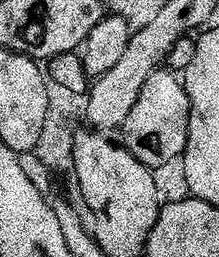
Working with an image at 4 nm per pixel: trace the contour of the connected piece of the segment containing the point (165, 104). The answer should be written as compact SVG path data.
M157 69L145 81L138 101L127 120L121 124L122 146L137 157L137 161L152 169L161 168L166 162L174 163L187 148L190 116L191 106L184 80L170 69Z

